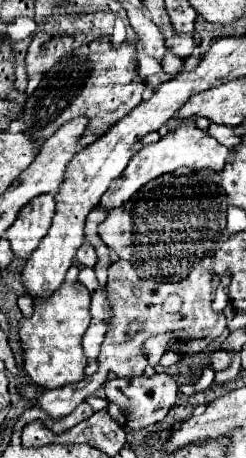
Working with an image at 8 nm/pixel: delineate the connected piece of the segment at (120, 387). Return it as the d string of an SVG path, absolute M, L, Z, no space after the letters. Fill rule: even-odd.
M157 373L153 377L139 375L139 377L115 377L105 383L105 393L109 401L109 415L121 425L129 429L145 429L147 425L155 425L165 419L169 409L175 405L177 399L177 383L169 373Z

